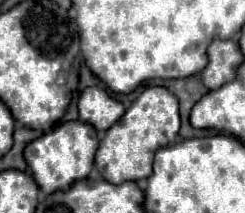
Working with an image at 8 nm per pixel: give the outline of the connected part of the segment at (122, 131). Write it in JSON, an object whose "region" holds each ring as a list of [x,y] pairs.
{"region":[[[148,86],[126,110],[126,114],[100,140],[100,148],[96,152],[98,172],[108,182],[114,184],[148,178],[156,148],[172,144],[176,140],[178,128],[180,128],[180,116],[176,96],[162,86]]]}

